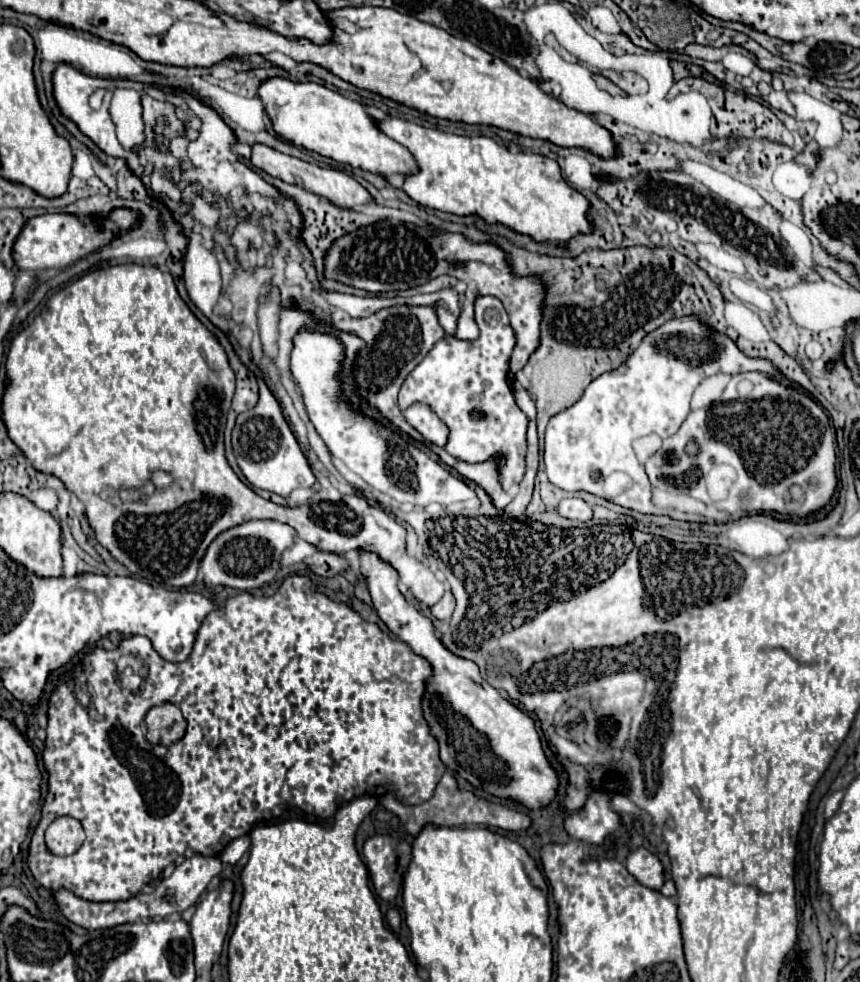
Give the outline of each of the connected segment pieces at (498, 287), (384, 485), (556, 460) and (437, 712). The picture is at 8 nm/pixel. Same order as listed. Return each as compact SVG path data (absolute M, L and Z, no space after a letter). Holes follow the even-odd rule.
M380 220L336 238L324 254L324 278L368 292L408 290L442 274L456 276L468 284L466 302L456 330L460 340L476 338L478 326L474 320L474 302L478 296L496 296L500 302L504 302L504 308L510 316L510 326L518 336L518 344L510 357L510 373L514 375L522 370L528 358L540 346L540 322L548 286L536 274L516 276L506 252L500 246L492 242L470 242L464 234L424 228L414 222Z
M300 332L294 338L292 350L292 374L298 382L298 388L304 396L304 404L312 424L318 434L326 442L328 450L334 458L340 458L352 472L360 474L372 488L390 494L400 502L412 502L416 506L428 506L432 502L452 504L458 500L468 500L474 496L474 490L462 480L450 474L450 470L442 468L422 450L412 444L406 444L398 434L384 426L376 426L378 422L372 418L354 412L350 404L342 402L340 390L340 362L344 358L342 344L322 332Z
M690 314L668 320L660 328L646 334L642 338L640 346L616 370L610 370L610 372L594 378L586 386L586 390L578 402L574 402L570 408L554 414L548 420L546 444L544 444L544 464L546 464L546 474L554 486L558 486L562 490L572 490L572 492L586 490L590 494L602 496L614 504L620 504L624 508L630 508L630 510L636 510L642 514L668 514L670 518L676 518L676 520L706 522L702 516L686 514L686 512L678 512L678 510L660 510L650 502L650 482L646 480L646 472L642 472L642 464L636 460L636 456L632 452L632 440L652 434L652 432L658 434L660 438L668 438L674 432L678 432L678 428L682 426L682 422L688 416L692 392L706 378L706 374L708 376L718 374L718 372L740 374L740 372L748 372L748 370L758 370L758 372L766 372L766 374L774 376L776 380L780 380L780 378L784 380L784 376L776 370L776 366L770 360L746 356L728 336L718 334L718 336L714 336L714 342L712 340L684 340L684 336L710 336L710 328L706 328L706 324L702 320L698 320L698 316L690 316ZM668 336L670 336L670 354L658 352L656 338L662 338L662 342L664 342L664 340L668 340ZM686 360L698 360L698 366L694 366ZM700 360L702 362L710 360L710 362L702 364Z
M362 548L358 550L358 560L380 620L396 638L404 640L434 668L434 674L426 682L428 688L422 698L422 710L432 734L440 744L440 758L446 768L460 774L472 786L484 788L492 796L518 800L526 808L546 806L556 794L558 776L542 750L534 720L516 704L502 698L480 676L478 666L472 660L452 654L440 642L440 638L434 634L432 620L408 604L398 590L398 572L388 562Z

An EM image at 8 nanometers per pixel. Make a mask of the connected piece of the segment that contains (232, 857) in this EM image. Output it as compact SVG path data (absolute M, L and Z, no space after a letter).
M240 836L240 838L232 840L232 842L224 848L224 852L220 854L220 860L222 860L224 864L236 864L248 848L250 848L250 838L248 838L248 836Z

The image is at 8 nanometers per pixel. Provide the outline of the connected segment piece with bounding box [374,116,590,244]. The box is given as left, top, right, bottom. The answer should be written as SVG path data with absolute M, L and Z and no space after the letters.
M388 116L384 120L374 118L374 122L386 136L400 142L414 156L414 160L418 164L418 172L406 174L404 184L402 184L402 190L414 202L428 206L428 208L442 210L442 212L452 212L458 216L478 214L486 222L502 222L502 224L510 226L512 230L528 234L540 242L550 240L556 244L564 244L568 238L576 236L578 232L590 232L590 222L586 218L590 202L580 192L572 190L564 182L556 160L550 160L550 158L538 156L538 154L526 154L526 152L512 154L504 146L498 146L492 138L448 134L448 132L440 132L434 128L418 126L414 122L398 118L398 116Z

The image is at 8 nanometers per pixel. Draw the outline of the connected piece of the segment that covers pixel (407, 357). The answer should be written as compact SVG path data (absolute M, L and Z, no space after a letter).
M392 306L392 308L378 310L368 318L344 316L340 320L334 320L332 326L348 334L358 334L358 338L362 338L366 344L356 356L356 366L358 366L358 370L354 372L356 392L368 402L370 408L376 408L384 418L388 418L402 432L412 436L415 441L428 444L419 432L416 432L410 424L406 424L398 408L396 396L406 376L420 364L420 360L430 352L430 348L440 338L444 338L442 326L436 316L436 308L434 306Z

